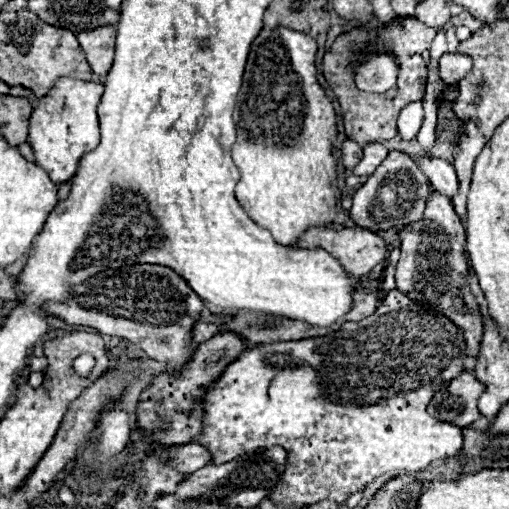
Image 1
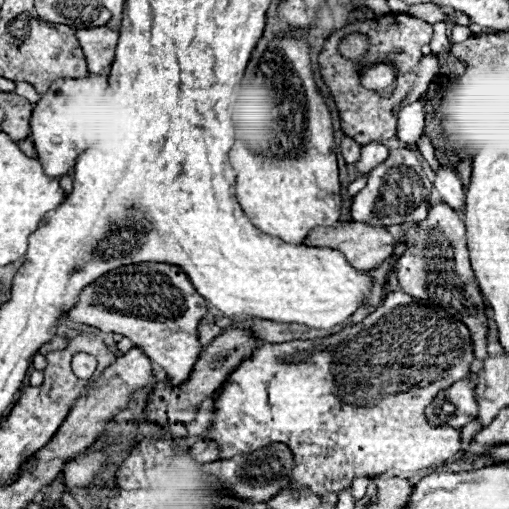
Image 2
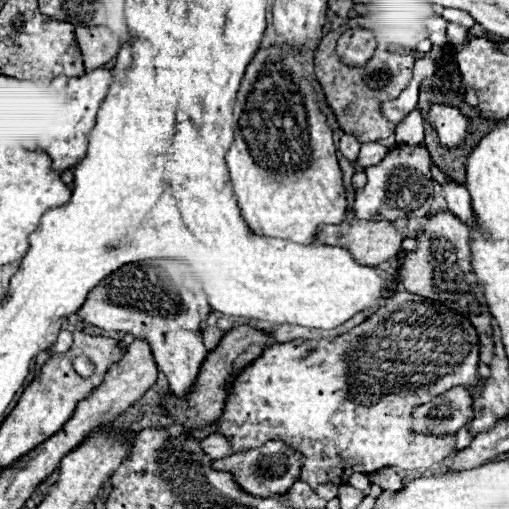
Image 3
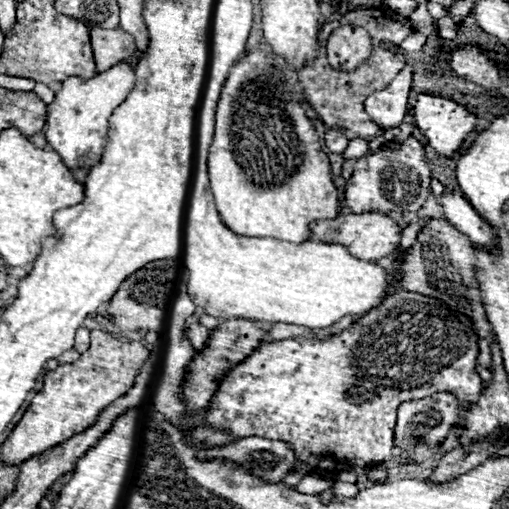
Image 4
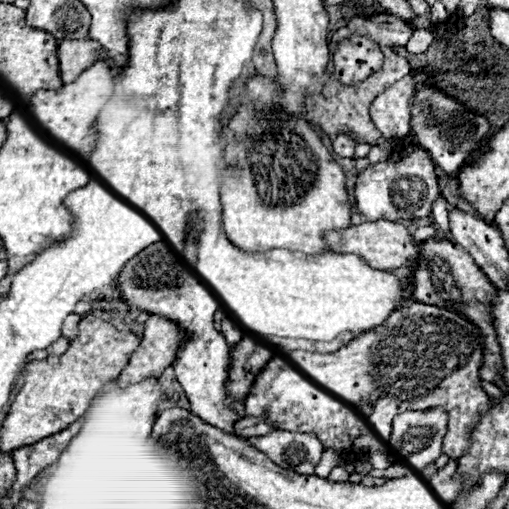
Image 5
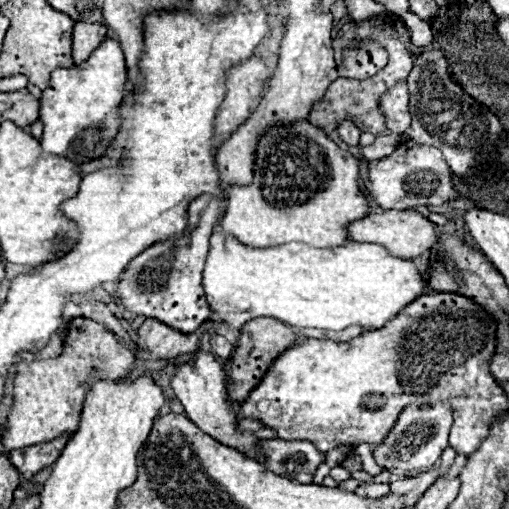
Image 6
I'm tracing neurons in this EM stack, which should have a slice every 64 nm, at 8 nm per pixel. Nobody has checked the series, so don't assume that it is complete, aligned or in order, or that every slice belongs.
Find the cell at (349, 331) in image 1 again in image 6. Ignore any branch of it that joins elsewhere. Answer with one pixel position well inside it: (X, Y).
(439, 350)

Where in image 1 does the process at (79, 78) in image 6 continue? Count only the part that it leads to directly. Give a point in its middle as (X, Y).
(64, 126)

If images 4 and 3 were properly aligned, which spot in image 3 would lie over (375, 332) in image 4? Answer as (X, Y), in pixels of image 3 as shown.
(384, 334)

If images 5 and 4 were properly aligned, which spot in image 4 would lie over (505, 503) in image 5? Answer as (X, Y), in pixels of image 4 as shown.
(508, 493)

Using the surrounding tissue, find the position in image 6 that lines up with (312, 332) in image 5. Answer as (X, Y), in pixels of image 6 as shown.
(322, 321)

